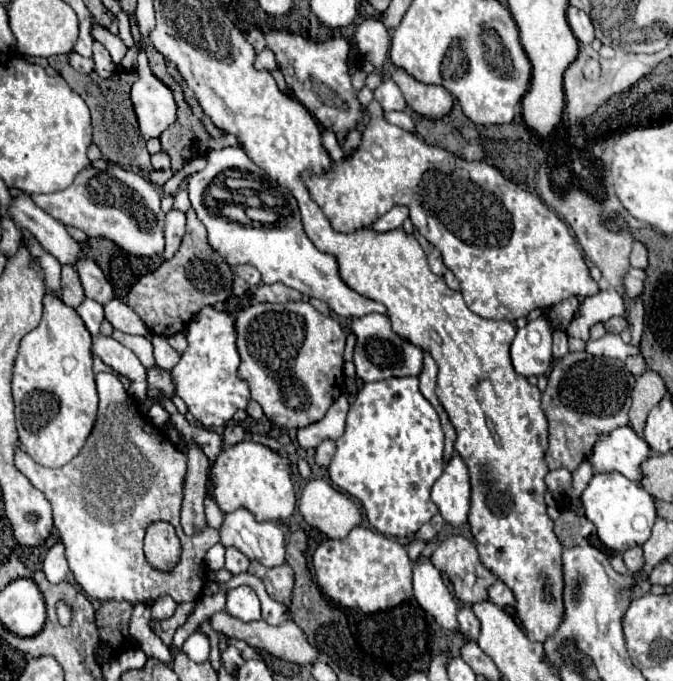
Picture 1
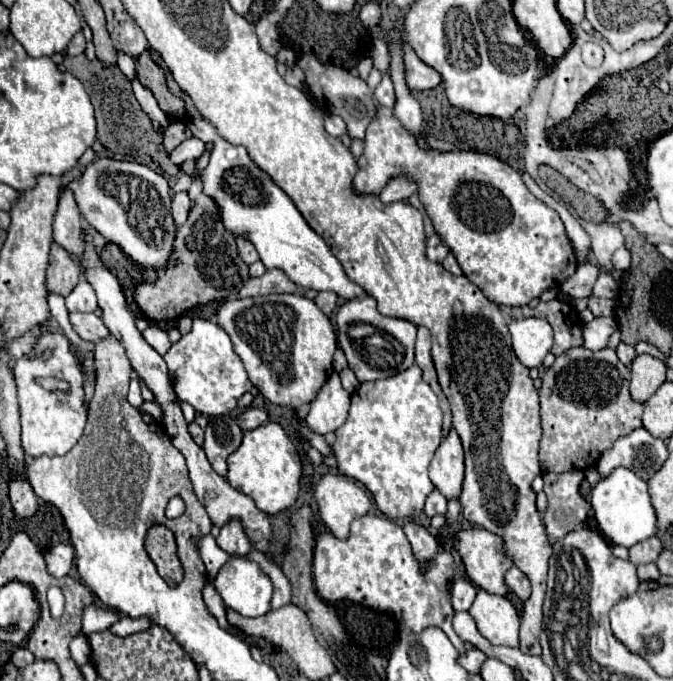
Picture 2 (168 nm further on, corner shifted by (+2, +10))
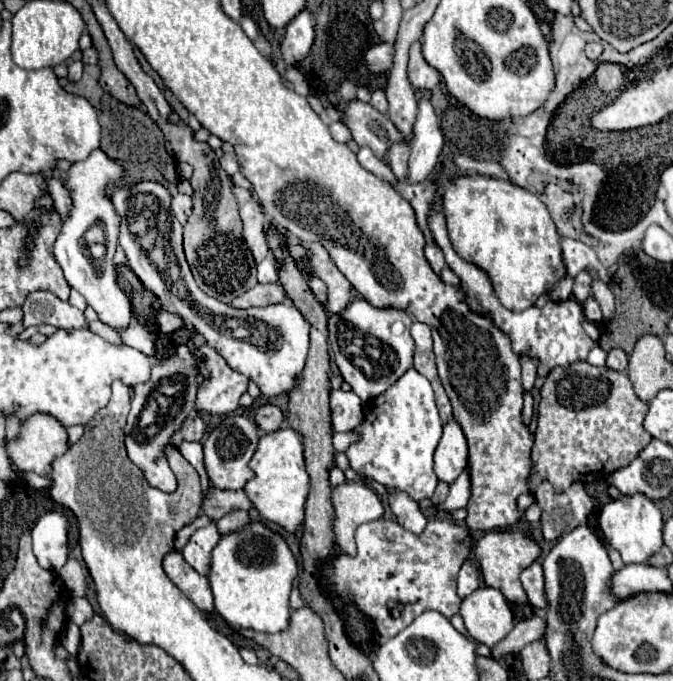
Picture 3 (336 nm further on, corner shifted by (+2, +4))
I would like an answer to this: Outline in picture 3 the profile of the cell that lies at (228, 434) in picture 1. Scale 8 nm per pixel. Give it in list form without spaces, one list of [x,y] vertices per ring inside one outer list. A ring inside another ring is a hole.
[[[263,405],[257,411],[257,415],[255,415],[255,423],[259,425],[261,431],[271,433],[271,431],[281,429],[281,425],[285,423],[285,417],[283,417],[283,413],[281,413],[279,407],[275,407],[275,405]]]

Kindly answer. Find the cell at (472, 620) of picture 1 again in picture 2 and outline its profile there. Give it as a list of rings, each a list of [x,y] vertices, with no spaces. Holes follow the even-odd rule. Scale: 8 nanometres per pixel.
[[[459,579],[453,583],[451,587],[451,601],[453,601],[453,609],[455,611],[469,611],[469,607],[475,601],[475,593],[477,589],[473,587],[473,583],[469,579]]]

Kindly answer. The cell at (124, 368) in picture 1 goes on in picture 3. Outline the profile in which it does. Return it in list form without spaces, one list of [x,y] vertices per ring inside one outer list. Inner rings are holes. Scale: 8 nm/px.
[[[35,291],[27,295],[23,311],[25,327],[47,323],[57,329],[77,329],[87,325],[83,311],[71,307],[67,301],[61,301],[51,291]]]

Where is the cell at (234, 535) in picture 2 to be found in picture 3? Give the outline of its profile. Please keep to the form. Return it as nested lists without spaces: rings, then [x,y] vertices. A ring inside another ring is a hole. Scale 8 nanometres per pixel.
[[[235,509],[235,511],[229,511],[227,515],[223,515],[217,521],[217,527],[219,527],[219,533],[225,535],[225,533],[231,533],[231,531],[241,529],[247,521],[249,521],[249,513],[243,511],[243,509]]]

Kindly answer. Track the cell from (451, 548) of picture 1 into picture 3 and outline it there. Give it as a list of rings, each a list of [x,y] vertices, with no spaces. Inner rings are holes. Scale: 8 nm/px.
[[[493,531],[485,533],[477,545],[475,545],[475,557],[479,561],[479,567],[483,571],[483,581],[489,587],[501,589],[505,599],[517,605],[527,603],[527,593],[523,591],[523,585],[519,581],[519,575],[525,567],[529,567],[537,557],[541,555],[541,547],[537,545],[535,539],[531,539],[525,531]]]

